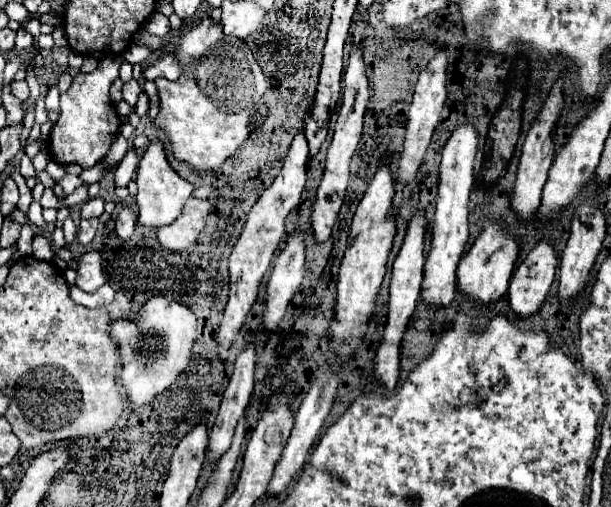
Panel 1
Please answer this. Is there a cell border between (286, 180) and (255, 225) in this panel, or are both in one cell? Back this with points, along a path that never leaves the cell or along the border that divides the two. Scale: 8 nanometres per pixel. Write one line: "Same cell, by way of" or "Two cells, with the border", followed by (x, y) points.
Same cell, by way of (285, 187), (269, 199)

